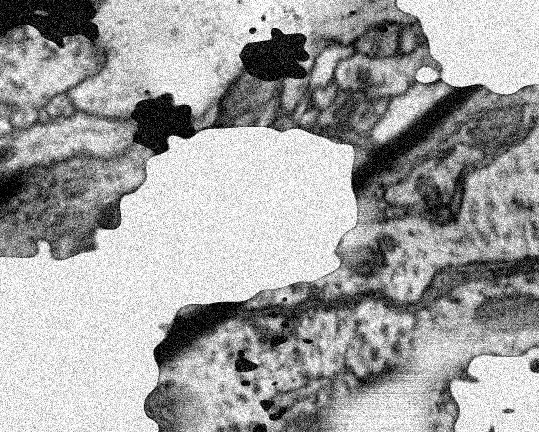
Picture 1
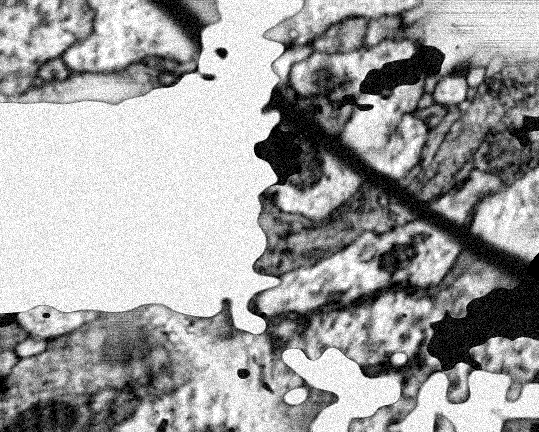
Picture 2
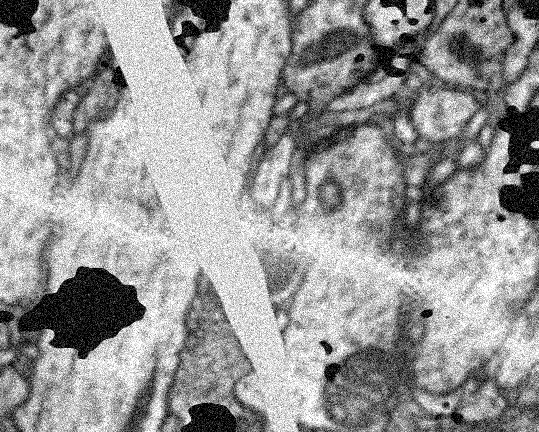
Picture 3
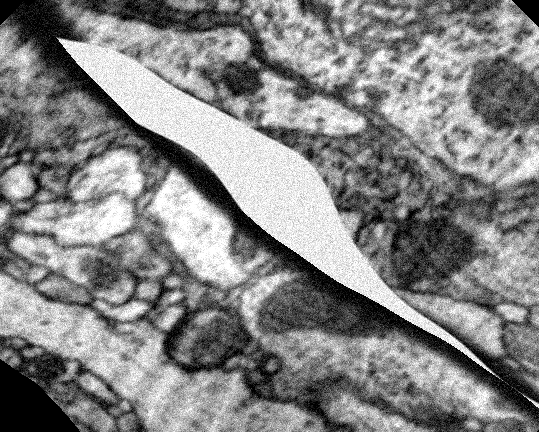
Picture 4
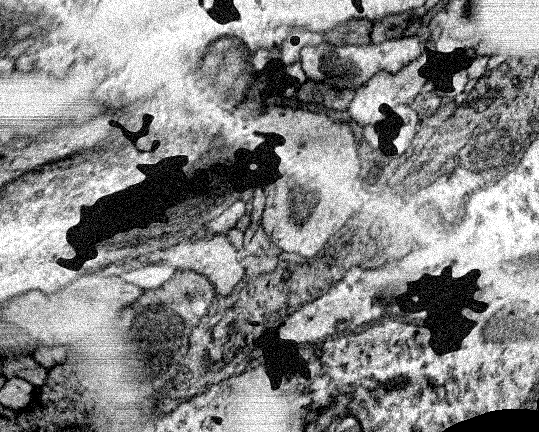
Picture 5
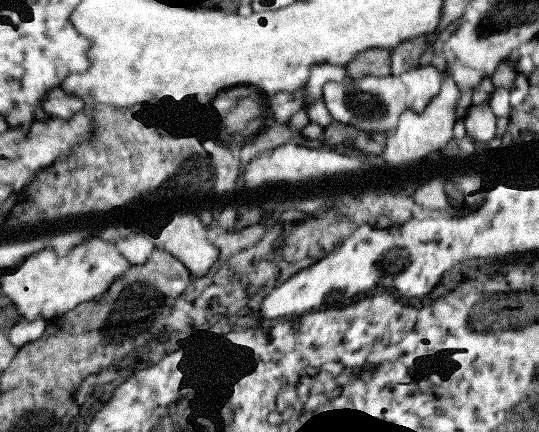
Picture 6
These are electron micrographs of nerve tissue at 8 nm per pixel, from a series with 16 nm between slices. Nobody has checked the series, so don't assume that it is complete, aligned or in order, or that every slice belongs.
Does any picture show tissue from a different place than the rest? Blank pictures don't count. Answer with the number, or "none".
3

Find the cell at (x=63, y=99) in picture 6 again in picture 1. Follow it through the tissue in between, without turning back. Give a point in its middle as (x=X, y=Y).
(x=58, y=107)

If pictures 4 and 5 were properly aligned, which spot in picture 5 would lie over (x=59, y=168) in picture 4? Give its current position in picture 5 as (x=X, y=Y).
(x=430, y=114)

